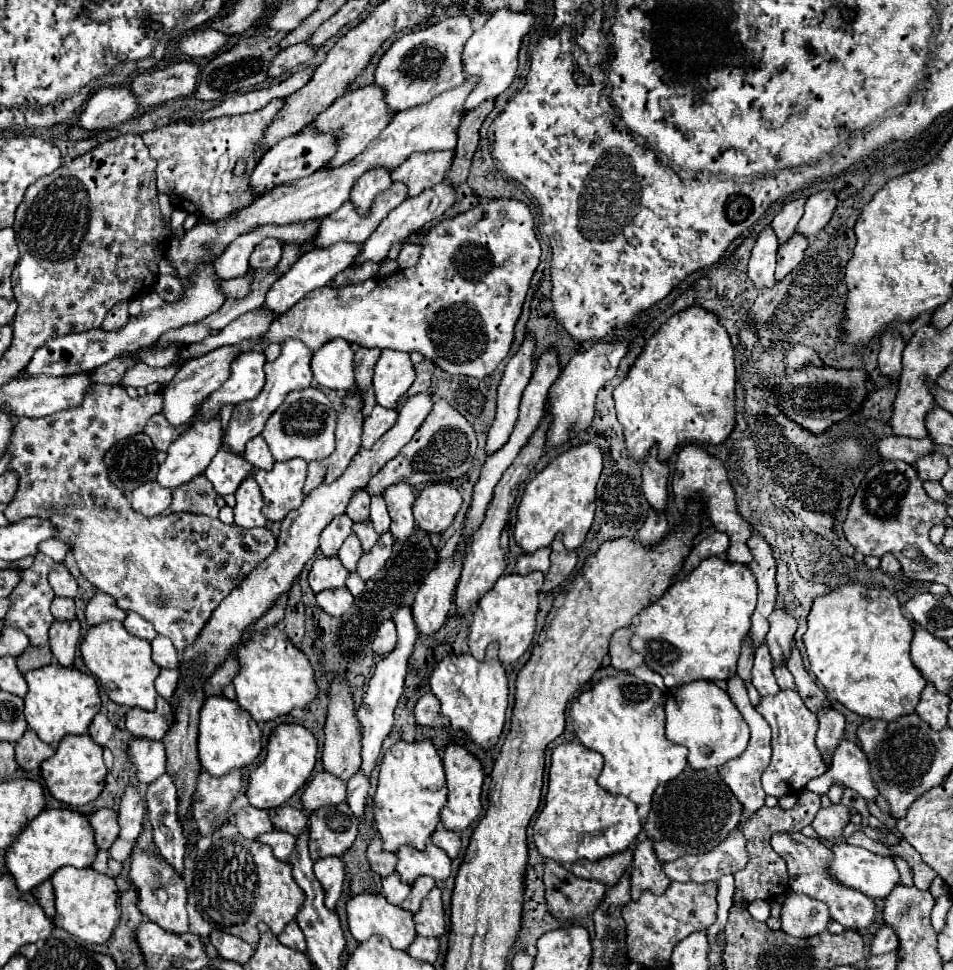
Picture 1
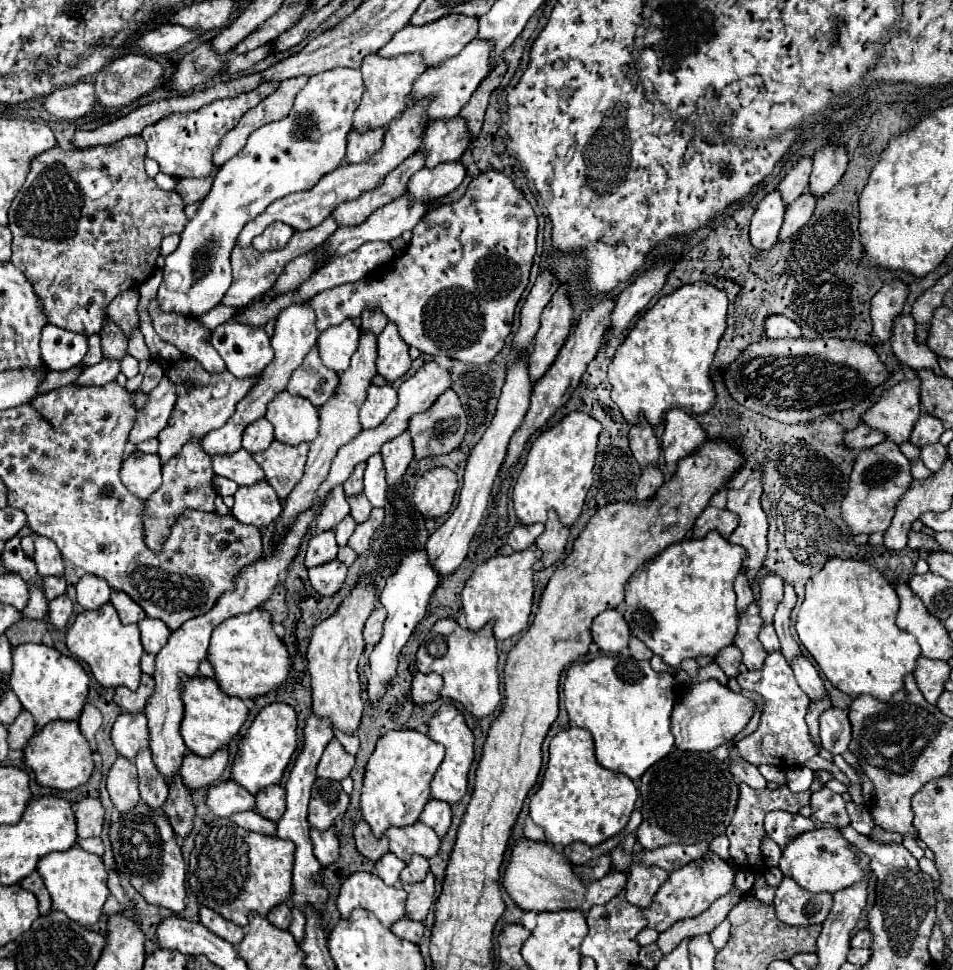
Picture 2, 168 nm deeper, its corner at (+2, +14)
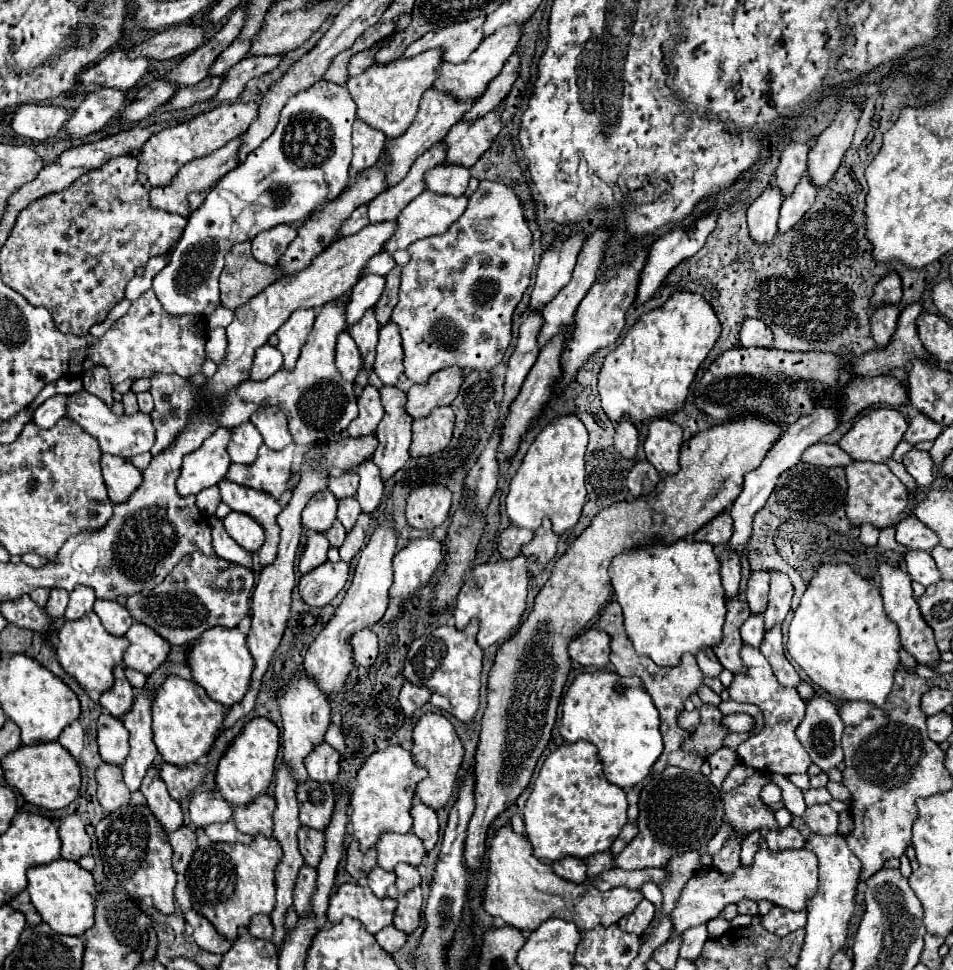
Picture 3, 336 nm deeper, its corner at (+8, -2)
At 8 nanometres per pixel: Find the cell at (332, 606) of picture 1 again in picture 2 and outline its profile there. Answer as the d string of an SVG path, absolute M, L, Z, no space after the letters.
M335 558L331 562L309 568L309 582L321 596L333 596L347 576L347 566Z

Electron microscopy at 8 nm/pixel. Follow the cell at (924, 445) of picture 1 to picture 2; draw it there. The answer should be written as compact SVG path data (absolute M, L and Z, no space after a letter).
M859 424L855 430L849 430L843 436L843 444L851 450L853 448L857 448L857 450L871 448L883 440L885 440L885 436L881 436L881 432L873 432L873 428L867 428L865 424Z

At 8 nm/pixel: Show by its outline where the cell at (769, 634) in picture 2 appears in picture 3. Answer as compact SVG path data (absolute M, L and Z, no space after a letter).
M749 616L749 620L741 626L741 638L745 644L753 646L753 648L759 648L759 644L763 642L763 632L765 632L765 626L763 626L763 616Z

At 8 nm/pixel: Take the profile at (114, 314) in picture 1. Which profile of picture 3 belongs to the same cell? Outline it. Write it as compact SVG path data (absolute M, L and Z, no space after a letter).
M95 366L91 372L85 372L83 388L95 394L97 398L103 398L107 406L113 402L113 386L109 382L109 372L103 366Z

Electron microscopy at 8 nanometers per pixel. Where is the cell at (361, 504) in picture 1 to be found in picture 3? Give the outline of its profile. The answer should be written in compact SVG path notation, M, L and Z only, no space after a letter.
M345 472L341 476L331 476L329 478L329 490L335 494L337 500L341 498L351 498L355 496L359 486L359 474L357 472Z

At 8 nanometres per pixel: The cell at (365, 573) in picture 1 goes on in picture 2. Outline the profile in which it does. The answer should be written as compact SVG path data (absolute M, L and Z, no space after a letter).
M373 508L373 510L371 510L371 516L369 516L363 524L357 524L353 536L349 538L349 546L351 546L357 554L361 554L361 552L365 552L365 550L369 548L369 540L371 540L371 536L373 536L373 532L383 524L383 518L385 518L383 508Z

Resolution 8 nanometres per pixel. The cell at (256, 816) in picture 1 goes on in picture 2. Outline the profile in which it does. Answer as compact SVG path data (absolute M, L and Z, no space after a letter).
M227 780L227 782L221 782L221 784L209 786L205 802L215 816L227 818L235 812L253 810L255 798L245 788L241 788L235 780Z

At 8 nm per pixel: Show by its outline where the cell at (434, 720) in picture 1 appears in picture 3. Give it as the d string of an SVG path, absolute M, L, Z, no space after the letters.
M405 682L399 692L399 704L405 716L411 716L417 708L423 708L429 702L429 698L431 698L431 692L427 692L427 688L419 688L409 682Z

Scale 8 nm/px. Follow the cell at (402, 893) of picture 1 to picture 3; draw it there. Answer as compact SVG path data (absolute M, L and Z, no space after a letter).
M375 866L375 868L369 872L367 880L369 880L369 888L373 890L373 894L375 894L377 898L385 898L385 896L387 896L387 888L389 888L391 884L395 884L395 872L385 872L383 868Z

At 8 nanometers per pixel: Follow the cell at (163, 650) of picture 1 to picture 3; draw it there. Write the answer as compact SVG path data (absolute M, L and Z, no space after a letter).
M133 624L127 632L127 638L131 646L127 648L123 660L127 668L139 670L145 676L149 676L169 654L171 644L163 640L155 630L143 626L143 624Z

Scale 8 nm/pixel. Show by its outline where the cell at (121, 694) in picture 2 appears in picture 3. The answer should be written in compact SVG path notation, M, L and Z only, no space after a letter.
M117 666L115 668L115 684L113 684L113 688L109 692L101 694L99 702L111 716L121 718L123 712L131 710L133 700L135 700L135 690L131 688L131 684L127 684L123 666Z

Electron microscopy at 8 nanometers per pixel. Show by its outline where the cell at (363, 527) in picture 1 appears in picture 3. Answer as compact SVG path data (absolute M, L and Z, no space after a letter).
M343 498L339 500L339 510L337 510L337 520L345 526L345 530L349 532L355 522L357 522L357 516L361 514L361 508L359 508L359 502L355 498Z

